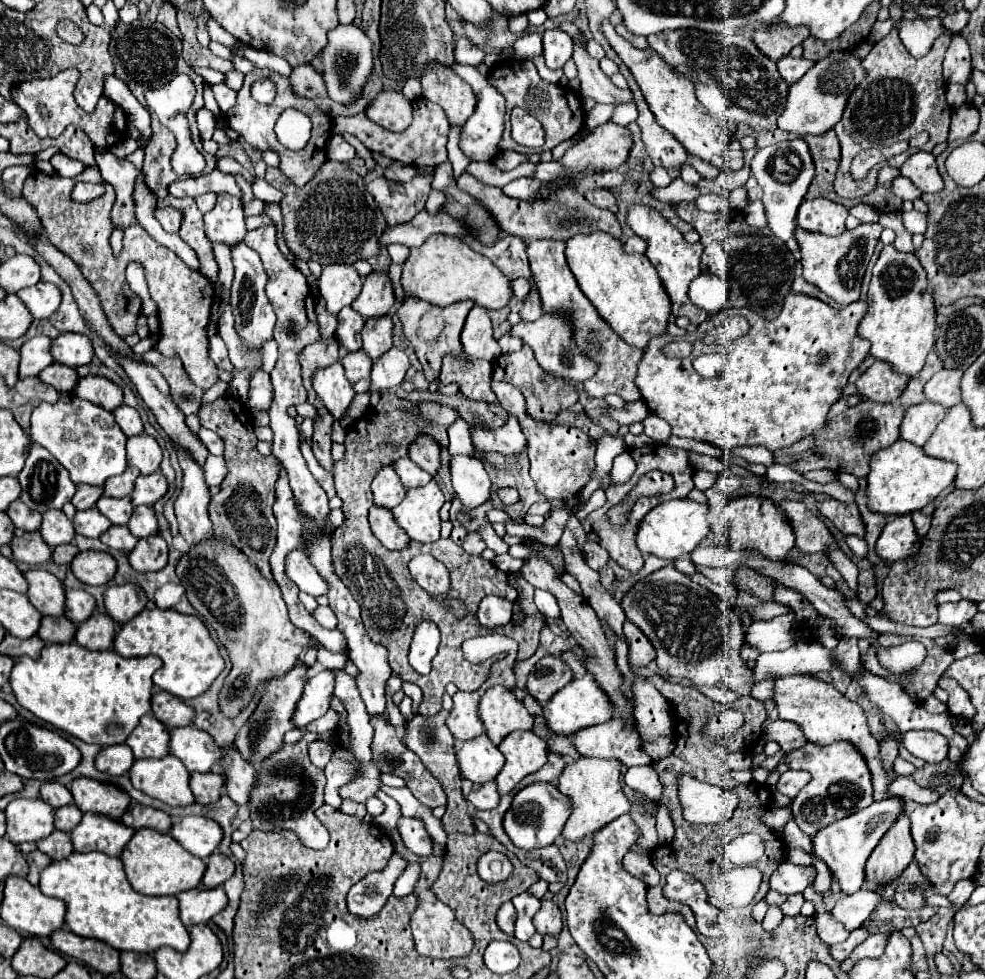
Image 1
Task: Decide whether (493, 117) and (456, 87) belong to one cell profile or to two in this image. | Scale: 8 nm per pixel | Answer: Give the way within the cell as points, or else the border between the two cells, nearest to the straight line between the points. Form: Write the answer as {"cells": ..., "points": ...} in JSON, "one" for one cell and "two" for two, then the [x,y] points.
{"cells":"two","points":[[453,66],[455,73],[458,73],[459,77],[462,77],[463,81],[466,81],[471,86],[476,97],[475,110],[462,127]]}

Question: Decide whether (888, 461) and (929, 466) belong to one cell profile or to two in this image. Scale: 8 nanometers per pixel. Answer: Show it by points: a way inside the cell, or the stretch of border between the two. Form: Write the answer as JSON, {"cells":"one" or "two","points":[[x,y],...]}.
{"cells":"one","points":[[916,465]]}

